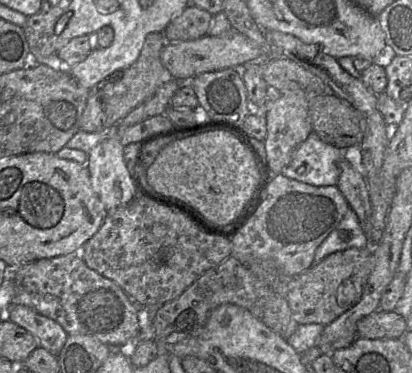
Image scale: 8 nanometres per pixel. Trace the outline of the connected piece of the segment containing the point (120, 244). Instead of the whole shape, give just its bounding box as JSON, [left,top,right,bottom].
[79,189,232,307]

